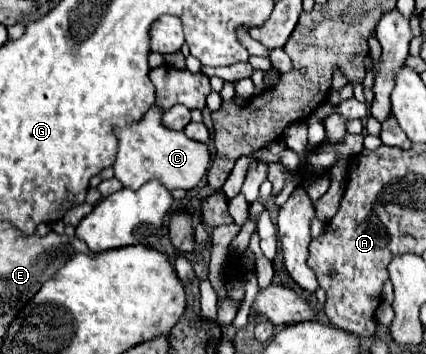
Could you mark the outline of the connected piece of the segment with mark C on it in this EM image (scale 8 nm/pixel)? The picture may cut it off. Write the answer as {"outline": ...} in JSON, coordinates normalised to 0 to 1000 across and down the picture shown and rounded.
{"outline":[[[354,299],[331,339],[308,345],[293,362],[265,362],[270,384],[279,390],[279,429],[265,463],[270,503],[303,531],[331,531],[345,508],[373,503],[397,537],[448,537],[472,514],[481,480],[491,475],[491,418],[486,407],[439,390],[434,373],[387,362],[378,328],[383,311],[373,299]]]}

